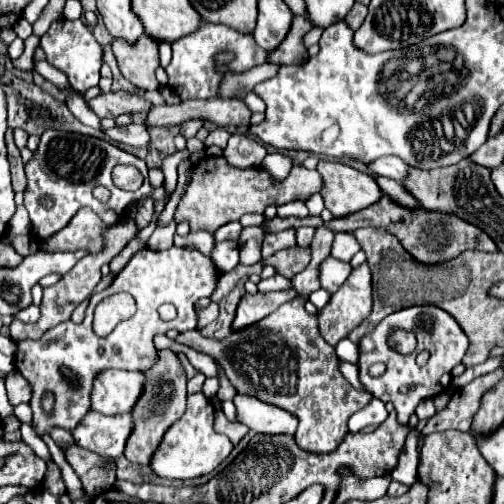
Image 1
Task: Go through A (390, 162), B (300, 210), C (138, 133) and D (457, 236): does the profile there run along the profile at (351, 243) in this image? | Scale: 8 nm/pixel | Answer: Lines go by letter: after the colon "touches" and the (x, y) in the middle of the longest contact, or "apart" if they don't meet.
A: apart
B: apart
C: apart
D: touches (344, 231)

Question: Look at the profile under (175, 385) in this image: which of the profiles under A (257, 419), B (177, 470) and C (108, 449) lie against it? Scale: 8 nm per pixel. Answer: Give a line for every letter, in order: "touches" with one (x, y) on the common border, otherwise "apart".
A: apart
B: touches (167, 429)
C: touches (127, 433)

